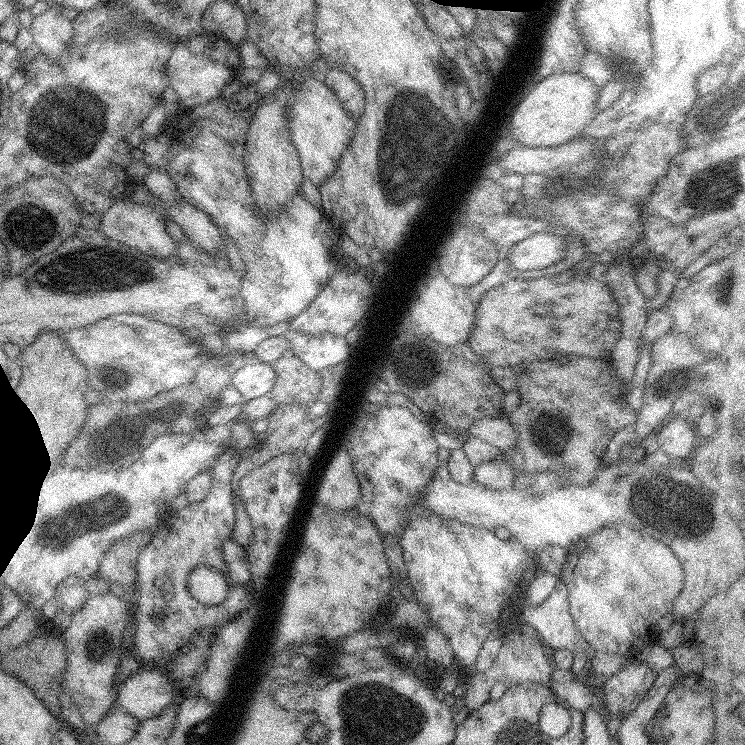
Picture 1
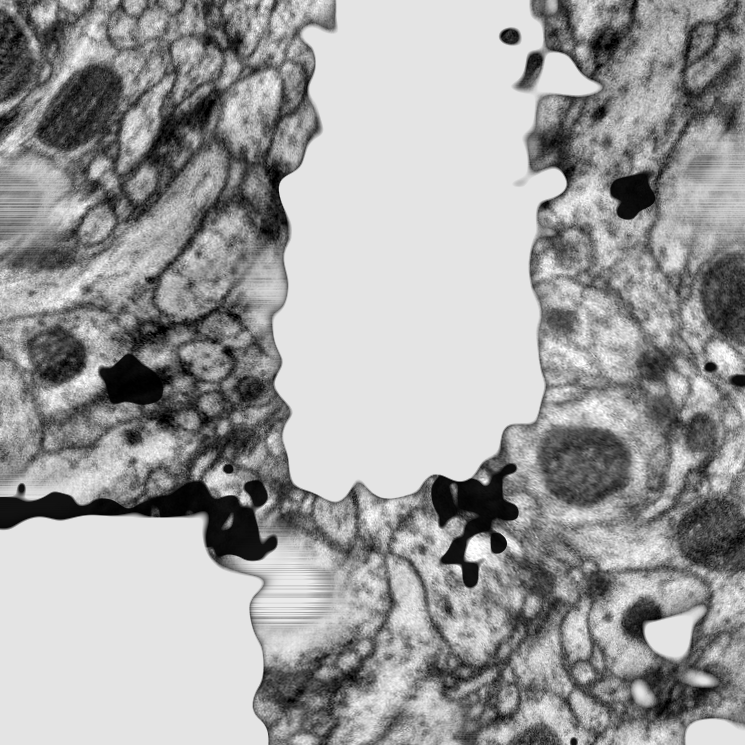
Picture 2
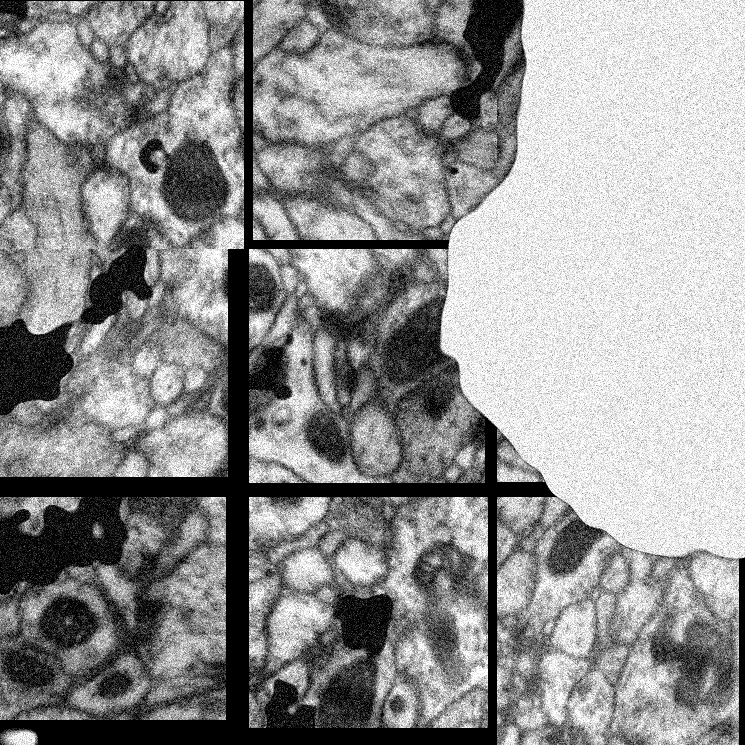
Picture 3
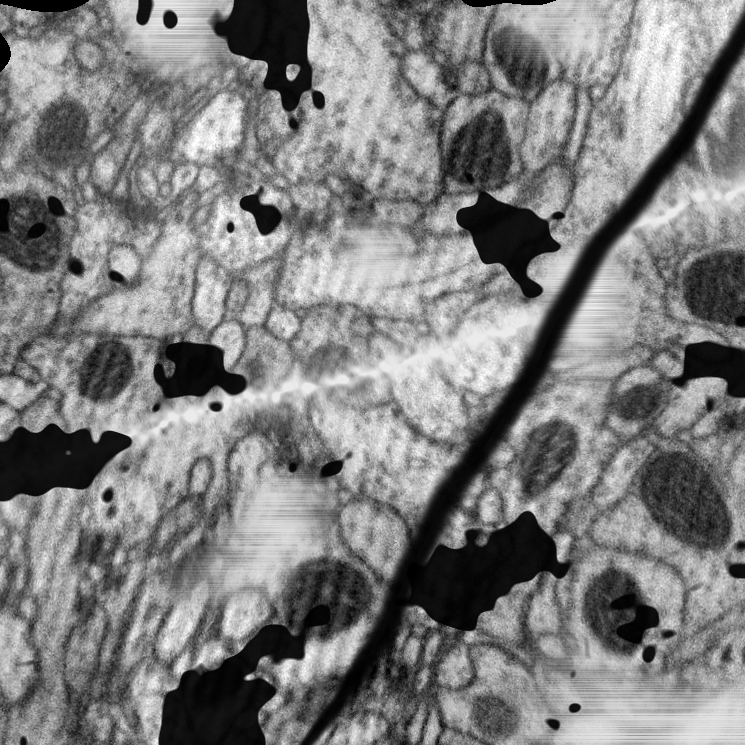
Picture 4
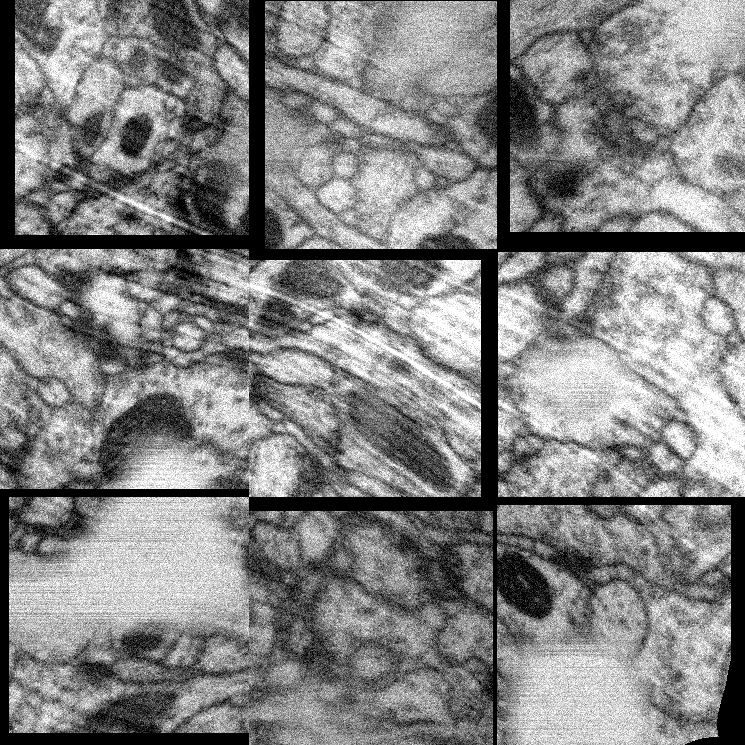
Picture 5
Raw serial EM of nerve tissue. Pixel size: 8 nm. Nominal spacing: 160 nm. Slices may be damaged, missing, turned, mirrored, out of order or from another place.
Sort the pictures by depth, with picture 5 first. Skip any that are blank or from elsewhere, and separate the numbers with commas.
5, 3, 1, 2, 4

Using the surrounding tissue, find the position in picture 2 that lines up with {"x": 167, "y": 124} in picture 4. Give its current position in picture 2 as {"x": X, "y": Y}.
{"x": 177, "y": 105}

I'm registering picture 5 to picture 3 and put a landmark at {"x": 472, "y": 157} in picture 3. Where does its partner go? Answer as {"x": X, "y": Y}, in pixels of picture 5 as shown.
{"x": 623, "y": 469}

